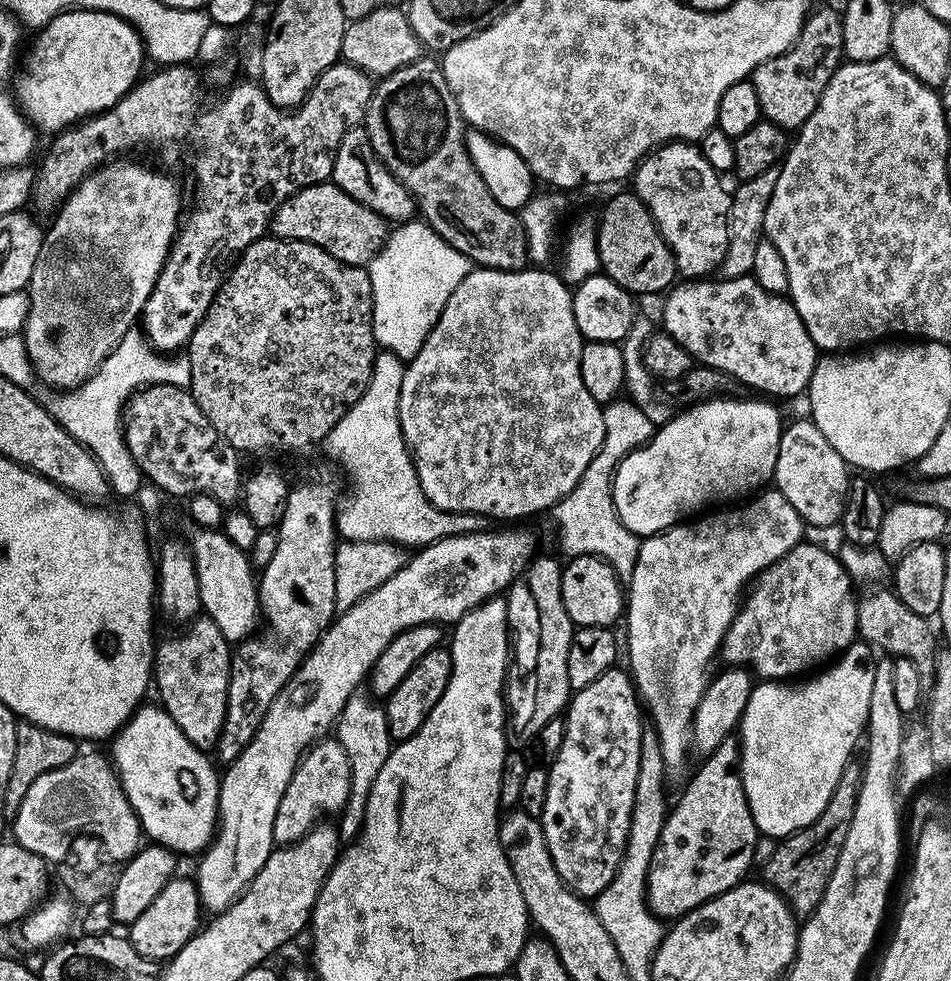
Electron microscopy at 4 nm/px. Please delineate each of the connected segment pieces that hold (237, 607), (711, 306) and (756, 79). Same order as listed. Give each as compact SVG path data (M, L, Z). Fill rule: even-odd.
M215 528L191 529L186 543L192 554L192 561L198 578L198 590L202 594L200 603L203 615L209 616L222 630L229 642L243 642L253 635L258 624L260 598L258 595L258 576L249 553L244 552L224 533Z
M749 274L733 280L692 278L669 288L663 300L663 331L680 343L693 361L722 370L741 385L749 384L760 391L757 393L768 398L796 396L799 392L800 395L807 393L808 383L814 374L814 366L818 359L818 349L791 299L775 292L768 292L762 286L758 286L756 279Z
M832 8L809 11L798 38L782 54L762 62L750 77L758 93L758 106L763 119L781 130L799 130L806 118L814 114L814 106L822 98L830 78L845 63L842 46L841 13Z

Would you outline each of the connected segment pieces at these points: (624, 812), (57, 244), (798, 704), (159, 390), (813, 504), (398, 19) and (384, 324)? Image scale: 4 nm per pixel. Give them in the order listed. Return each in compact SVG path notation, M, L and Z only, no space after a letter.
M614 666L606 670L606 674L600 675L595 682L590 682L590 686L582 686L571 693L563 713L566 734L562 737L562 748L548 768L548 785L546 786L546 806L544 812L538 817L541 826L546 834L546 846L550 850L550 858L554 858L554 870L558 870L558 878L562 878L564 885L575 892L578 896L585 898L595 898L614 878L618 870L621 858L624 857L624 847L626 838L630 834L630 818L634 810L634 786L638 786L638 758L642 750L642 734L646 730L645 725L640 725L642 720L642 705L639 696L636 694L636 686L632 683L632 677L623 667Z
M112 162L89 172L53 216L26 287L28 317L22 335L37 381L52 390L71 390L104 367L129 335L132 323L141 319L182 220L180 188L152 168Z
M854 642L844 649L835 663L828 666L833 668L825 667L820 670L825 672L817 671L817 676L805 684L766 680L753 687L738 725L738 743L740 777L757 833L777 838L791 836L793 832L811 826L822 814L822 810L826 810L830 798L836 793L844 767L853 759L852 751L855 750L856 743L859 740L861 743L866 732L870 690L874 690L876 669L872 652L873 645Z
M156 382L153 388L133 391L126 401L126 411L122 416L122 444L127 455L136 463L139 475L154 487L169 496L212 496L221 504L231 505L232 499L242 492L242 471L235 448L221 440L218 430L210 426L206 414L194 402L191 391L175 388L172 382Z
M811 419L798 420L781 431L773 481L777 491L794 506L809 527L833 527L839 523L848 496L850 470Z
M381 6L366 14L366 18L353 20L345 27L340 54L343 63L354 65L367 76L383 78L402 70L402 66L410 66L421 59L422 45L414 34L407 11L403 7Z
M413 218L389 231L384 247L372 257L372 263L367 265L367 269L372 283L372 325L377 345L407 362L416 357L416 352L422 342L426 342L430 330L434 330L434 322L438 322L446 302L450 302L450 294L458 290L458 283L471 272L472 263L446 243L429 224Z

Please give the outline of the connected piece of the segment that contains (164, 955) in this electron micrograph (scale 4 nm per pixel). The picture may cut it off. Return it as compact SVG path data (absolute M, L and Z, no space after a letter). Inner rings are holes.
M174 878L170 882L166 882L166 886L162 886L162 891L158 893L158 898L154 898L154 902L150 902L150 906L146 906L146 910L142 910L142 914L138 914L138 918L130 925L126 932L126 939L134 946L134 950L140 956L145 956L148 960L157 962L167 962L173 956L178 954L178 950L182 950L182 946L186 946L186 942L190 942L190 938L195 936L202 927L202 905L200 895L196 889L195 879L180 880Z

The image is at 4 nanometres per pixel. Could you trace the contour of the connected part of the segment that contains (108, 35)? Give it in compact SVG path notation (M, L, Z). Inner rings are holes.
M86 8L65 10L39 29L35 36L36 41L28 48L28 57L22 60L24 72L15 73L14 99L20 111L41 133L62 132L97 112L112 108L138 83L142 76L140 71L146 65L144 42L136 33L136 27L109 12L94 12Z

